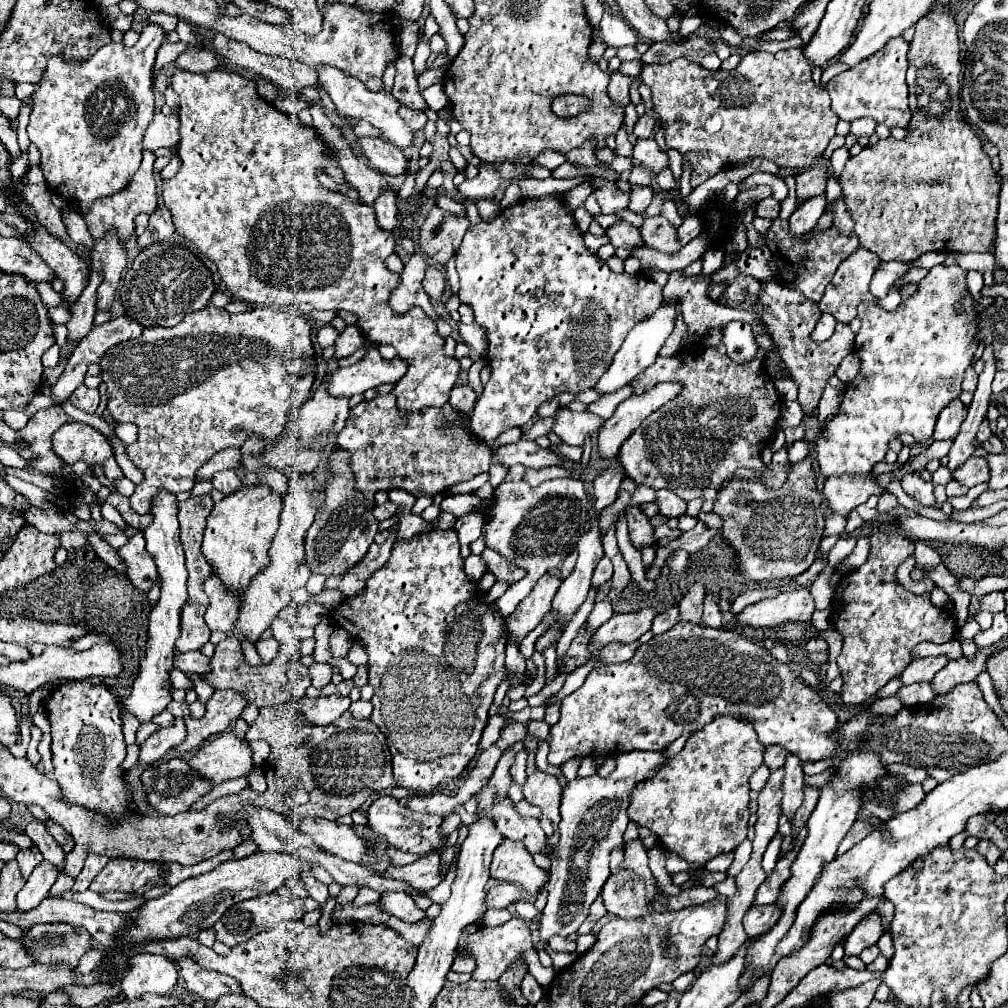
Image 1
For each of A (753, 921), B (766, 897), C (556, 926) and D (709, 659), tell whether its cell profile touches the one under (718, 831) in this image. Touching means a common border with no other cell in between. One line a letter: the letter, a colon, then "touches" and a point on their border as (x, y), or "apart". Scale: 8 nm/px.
A: apart
B: apart
C: touches (635, 787)
D: touches (735, 717)

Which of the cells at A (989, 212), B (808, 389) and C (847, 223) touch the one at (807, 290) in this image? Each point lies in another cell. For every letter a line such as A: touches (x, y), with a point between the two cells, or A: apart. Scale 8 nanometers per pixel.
A: touches (857, 237)
B: touches (797, 291)
C: touches (840, 231)

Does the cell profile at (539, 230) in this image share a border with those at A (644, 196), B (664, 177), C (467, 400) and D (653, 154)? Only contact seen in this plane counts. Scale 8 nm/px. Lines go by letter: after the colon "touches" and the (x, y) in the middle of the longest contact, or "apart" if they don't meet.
A: apart
B: apart
C: touches (473, 407)
D: apart

